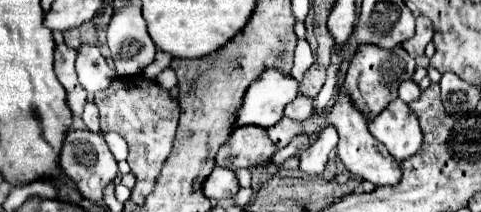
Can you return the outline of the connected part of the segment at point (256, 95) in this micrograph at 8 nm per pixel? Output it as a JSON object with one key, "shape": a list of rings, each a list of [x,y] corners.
{"shape":[[[266,70],[260,80],[256,80],[244,94],[242,104],[234,112],[234,122],[238,126],[256,124],[262,128],[274,126],[282,116],[288,102],[298,96],[298,82],[288,74],[278,74],[278,70]]]}

